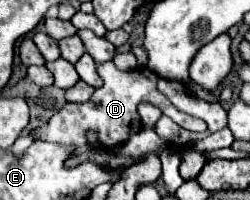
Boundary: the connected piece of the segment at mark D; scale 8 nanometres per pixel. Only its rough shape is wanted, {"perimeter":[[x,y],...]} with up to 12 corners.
{"perimeter":[[97,67],[105,85],[87,103],[67,103],[37,139],[113,151],[141,127],[151,103],[183,129],[205,131],[157,89],[149,69]]}

